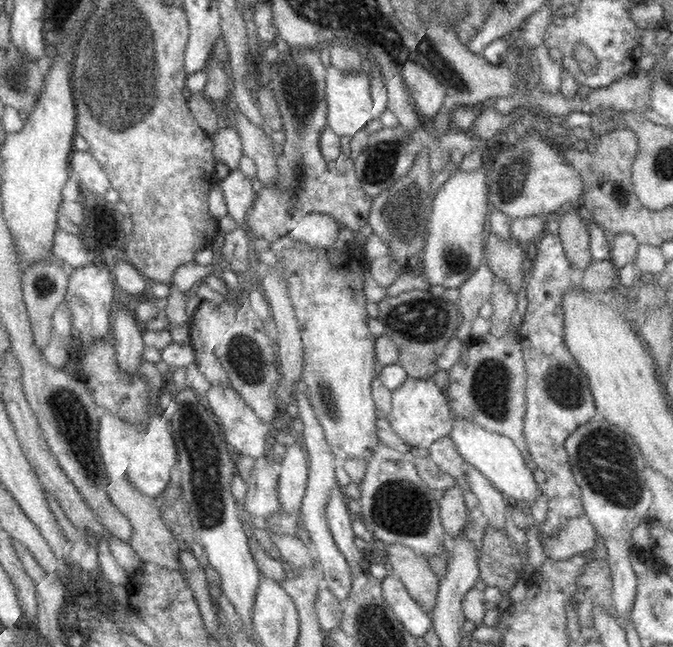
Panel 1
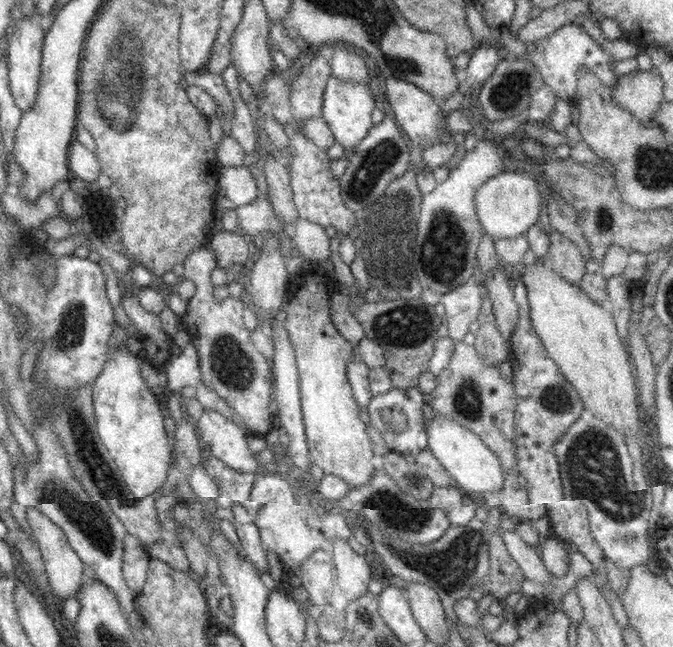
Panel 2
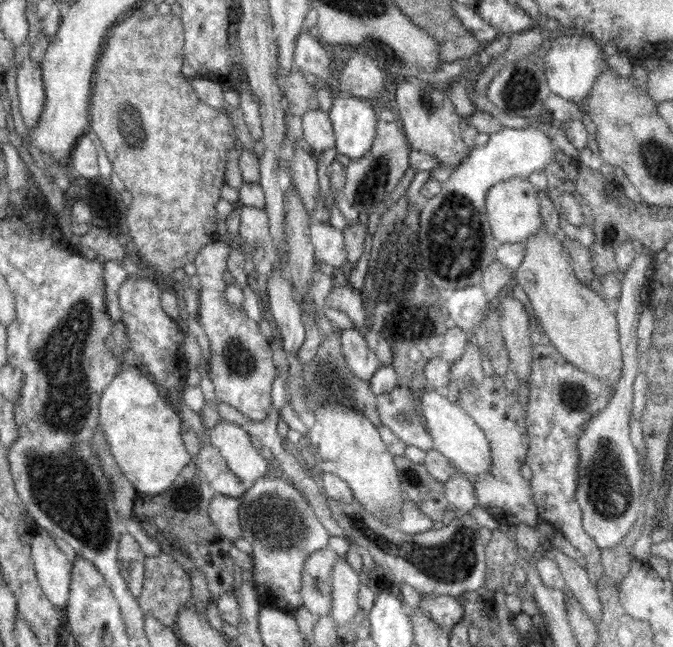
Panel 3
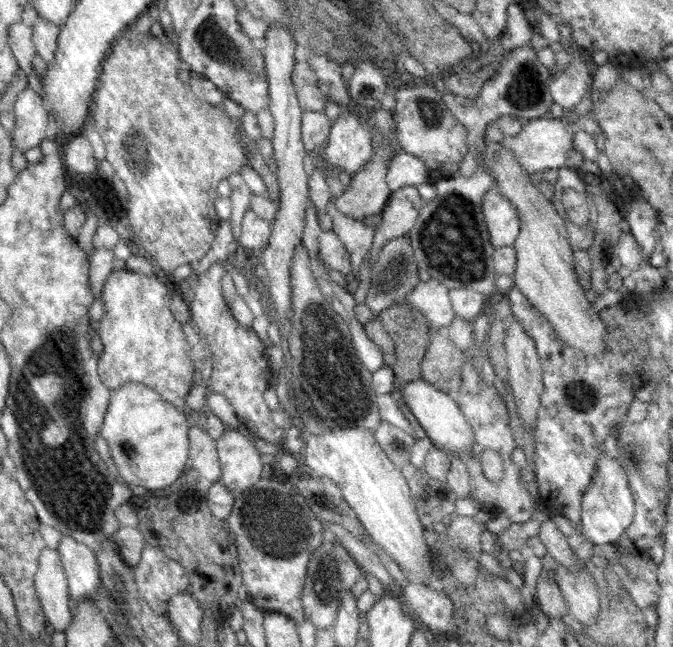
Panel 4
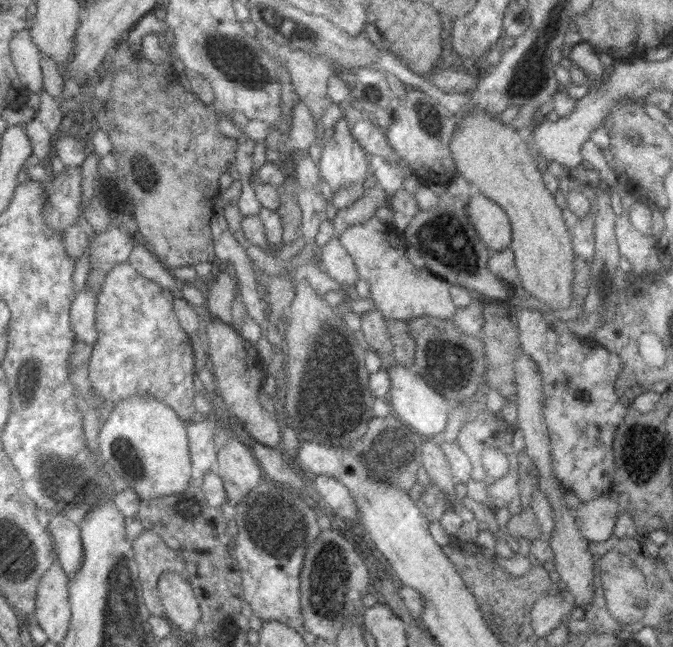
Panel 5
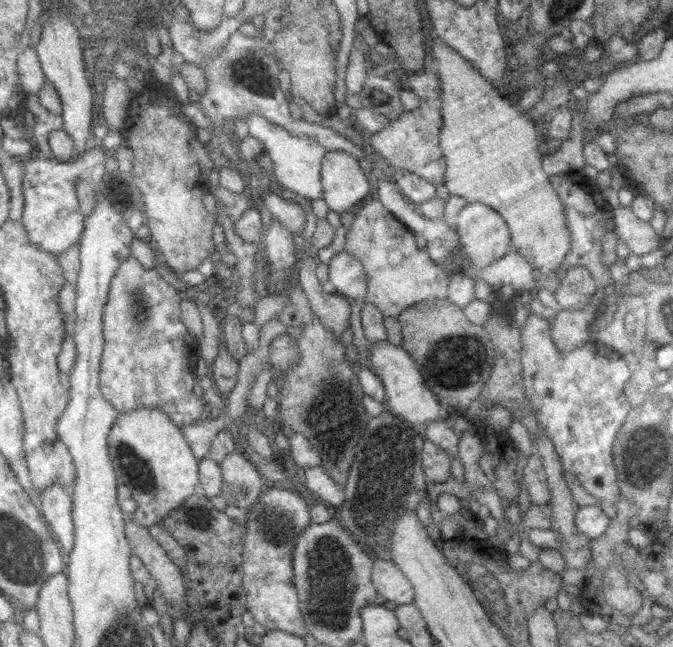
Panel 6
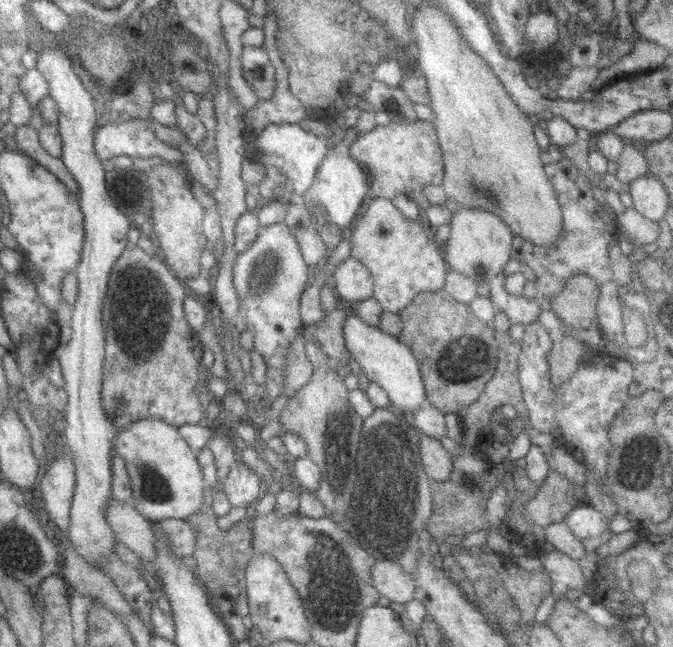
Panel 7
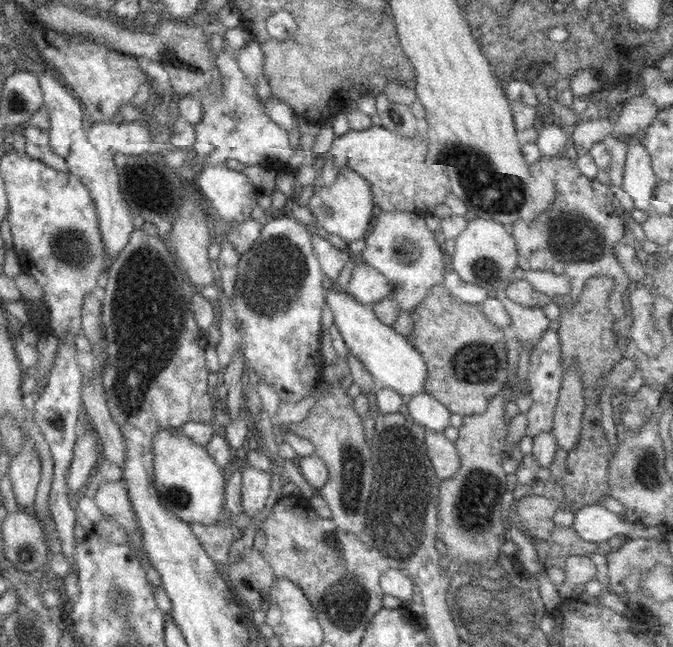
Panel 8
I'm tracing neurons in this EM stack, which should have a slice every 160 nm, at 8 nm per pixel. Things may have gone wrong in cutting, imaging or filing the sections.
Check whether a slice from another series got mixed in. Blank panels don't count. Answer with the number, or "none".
none

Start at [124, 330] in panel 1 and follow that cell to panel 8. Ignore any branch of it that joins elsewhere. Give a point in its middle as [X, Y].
[189, 484]

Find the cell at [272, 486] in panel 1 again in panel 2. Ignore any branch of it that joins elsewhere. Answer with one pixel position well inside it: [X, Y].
[233, 487]

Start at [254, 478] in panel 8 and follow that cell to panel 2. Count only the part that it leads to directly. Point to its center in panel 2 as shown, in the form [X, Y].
[225, 440]

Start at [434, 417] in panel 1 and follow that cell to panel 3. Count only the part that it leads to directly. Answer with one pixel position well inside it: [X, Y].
[395, 409]

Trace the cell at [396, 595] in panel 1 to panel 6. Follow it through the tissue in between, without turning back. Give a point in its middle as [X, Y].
[379, 626]

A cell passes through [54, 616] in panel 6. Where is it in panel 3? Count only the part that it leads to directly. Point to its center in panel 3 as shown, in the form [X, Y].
[52, 567]

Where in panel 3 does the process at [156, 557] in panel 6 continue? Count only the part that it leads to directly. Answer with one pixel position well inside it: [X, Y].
[192, 631]

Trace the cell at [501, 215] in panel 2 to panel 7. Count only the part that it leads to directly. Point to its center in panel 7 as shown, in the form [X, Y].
[479, 245]

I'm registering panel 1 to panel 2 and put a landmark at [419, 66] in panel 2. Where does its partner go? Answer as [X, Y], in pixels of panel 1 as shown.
[434, 56]

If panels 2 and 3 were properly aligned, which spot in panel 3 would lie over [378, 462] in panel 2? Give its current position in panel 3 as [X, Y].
[386, 461]

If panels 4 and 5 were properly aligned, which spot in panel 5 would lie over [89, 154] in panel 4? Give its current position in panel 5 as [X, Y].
[89, 154]

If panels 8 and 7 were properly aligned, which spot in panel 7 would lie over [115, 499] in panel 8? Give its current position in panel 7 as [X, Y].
[104, 498]

